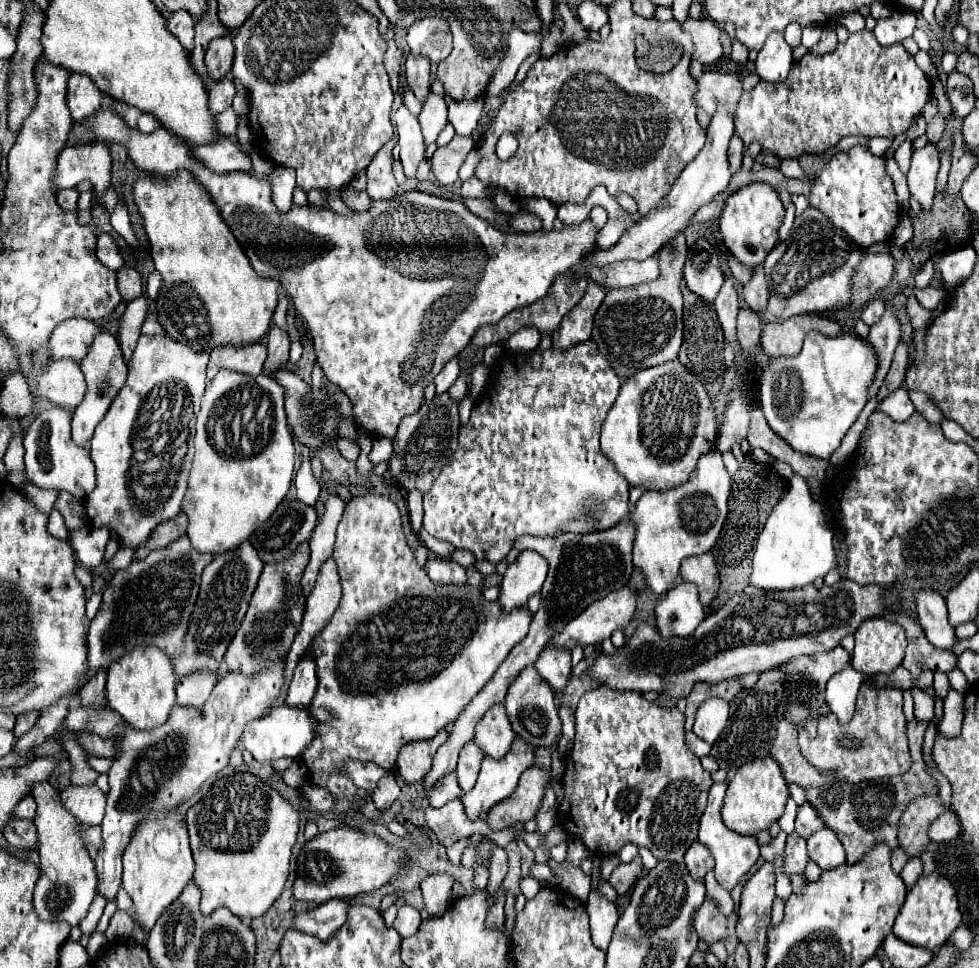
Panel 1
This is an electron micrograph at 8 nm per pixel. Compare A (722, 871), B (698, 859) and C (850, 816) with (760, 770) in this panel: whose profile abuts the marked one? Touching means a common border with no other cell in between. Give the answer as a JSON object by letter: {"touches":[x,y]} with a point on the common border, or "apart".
{"A":{"touches":[722,819]},"B":"apart","C":{"touches":[780,768]}}

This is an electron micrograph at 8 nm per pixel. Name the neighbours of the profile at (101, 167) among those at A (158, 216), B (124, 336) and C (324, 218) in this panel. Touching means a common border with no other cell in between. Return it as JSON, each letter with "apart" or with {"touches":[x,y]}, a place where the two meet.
{"A":"apart","B":"apart","C":{"touches":[99,141]}}

